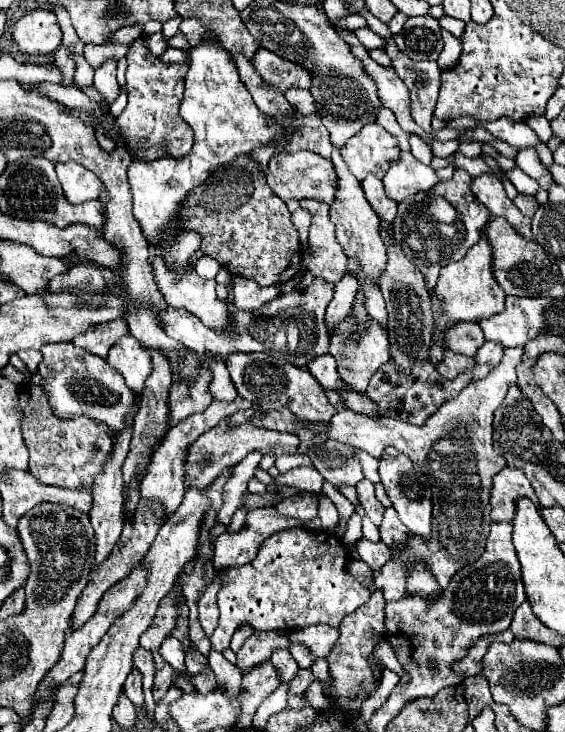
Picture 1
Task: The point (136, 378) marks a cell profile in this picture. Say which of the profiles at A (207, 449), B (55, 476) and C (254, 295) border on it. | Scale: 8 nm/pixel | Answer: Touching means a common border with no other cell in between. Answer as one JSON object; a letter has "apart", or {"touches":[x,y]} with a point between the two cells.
{"A":"apart","B":"apart","C":"apart"}

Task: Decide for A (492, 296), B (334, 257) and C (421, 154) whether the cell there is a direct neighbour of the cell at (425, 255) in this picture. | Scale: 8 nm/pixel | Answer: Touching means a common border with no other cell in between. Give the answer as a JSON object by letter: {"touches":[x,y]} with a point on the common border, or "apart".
{"A":{"touches":[454,261]},"B":"apart","C":"apart"}

